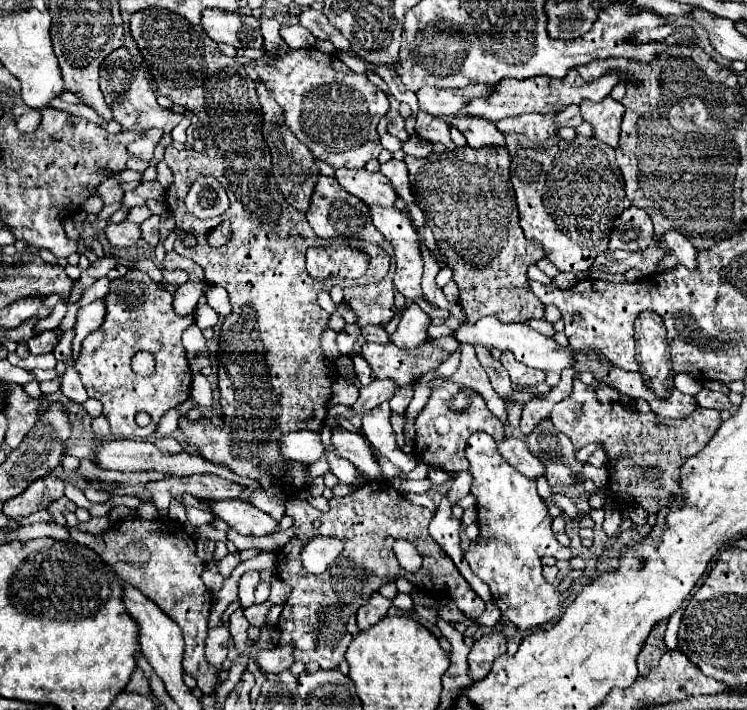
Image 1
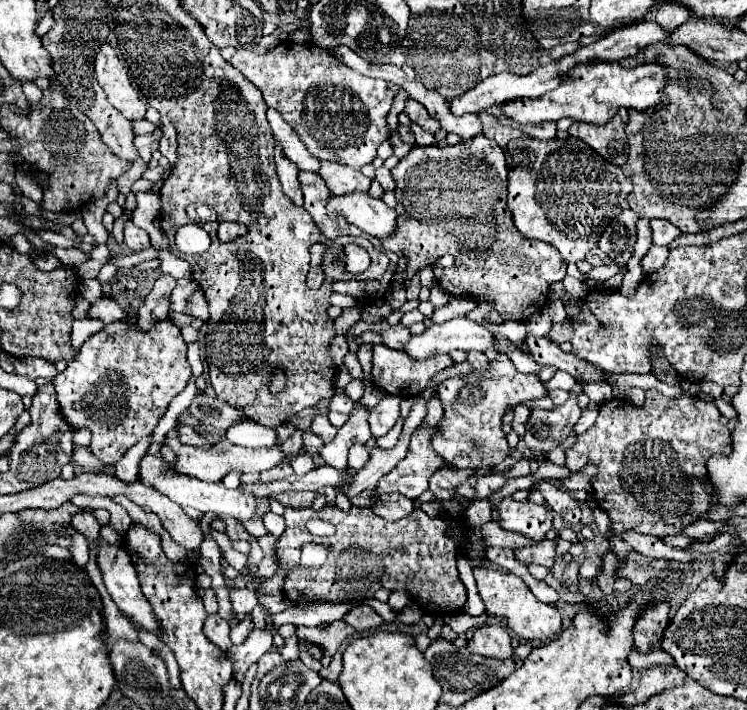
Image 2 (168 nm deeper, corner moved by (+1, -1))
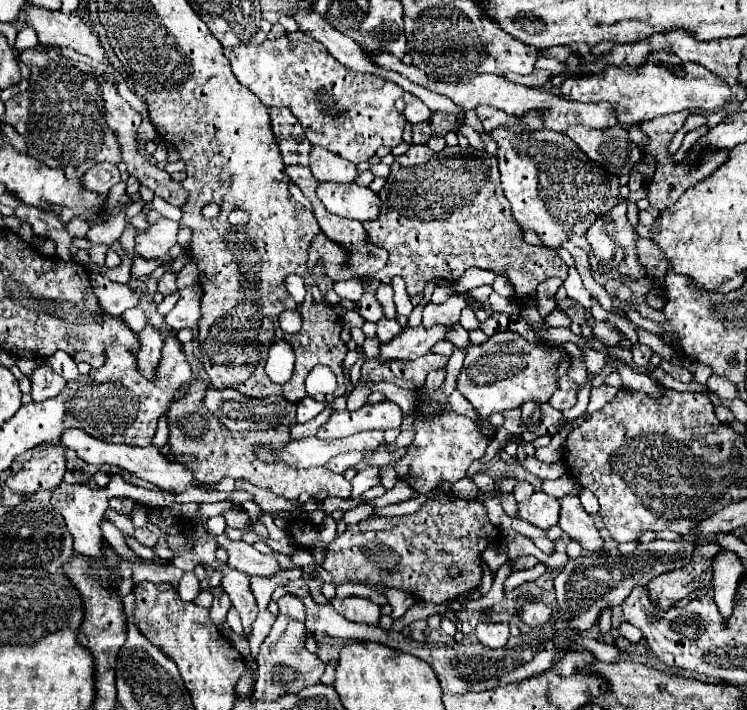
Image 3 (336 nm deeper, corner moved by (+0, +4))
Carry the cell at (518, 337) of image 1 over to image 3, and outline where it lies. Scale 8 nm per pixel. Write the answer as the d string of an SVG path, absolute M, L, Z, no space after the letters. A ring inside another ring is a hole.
M435 324L431 328L417 326L417 328L403 328L403 332L387 344L381 344L379 358L381 360L415 360L417 356L425 356L431 352L435 342L445 340L451 326Z

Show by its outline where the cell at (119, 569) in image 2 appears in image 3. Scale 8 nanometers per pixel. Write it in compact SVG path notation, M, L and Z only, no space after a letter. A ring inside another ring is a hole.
M113 474L113 476L111 476L111 482L109 482L105 488L99 488L99 490L91 490L91 488L85 486L85 484L65 484L65 482L63 482L57 490L53 490L51 504L63 514L65 524L67 524L71 536L73 536L73 542L75 542L75 550L77 550L77 552L87 554L87 556L91 556L91 558L99 558L99 560L105 558L103 550L107 548L107 542L105 542L105 538L103 538L101 520L105 518L105 512L107 512L107 506L109 506L109 498L113 498L113 496L133 498L133 500L145 504L147 508L155 508L155 506L173 506L175 503L184 504L189 502L213 503L229 500L235 502L235 504L242 504L247 500L254 501L251 493L242 490L235 490L233 492L205 492L199 488L193 487L181 494L171 494L169 492L161 492L161 490L149 490L149 488L141 488L141 486L133 486L133 484L125 482L119 474Z

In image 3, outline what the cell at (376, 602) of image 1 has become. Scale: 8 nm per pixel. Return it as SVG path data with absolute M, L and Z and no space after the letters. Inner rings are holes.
M343 598L343 600L331 600L333 608L347 620L359 622L359 624L379 624L381 608L379 604L367 600L367 598Z

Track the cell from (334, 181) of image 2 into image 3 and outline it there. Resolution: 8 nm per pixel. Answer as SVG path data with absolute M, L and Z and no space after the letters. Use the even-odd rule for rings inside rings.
M315 146L311 150L311 158L309 158L309 168L313 172L313 176L319 182L337 182L337 184L351 184L357 178L357 168L355 164L327 152L321 150L319 146Z

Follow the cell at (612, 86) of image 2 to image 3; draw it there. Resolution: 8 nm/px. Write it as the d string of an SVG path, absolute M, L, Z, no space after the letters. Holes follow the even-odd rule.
M655 50L647 62L635 70L623 70L619 66L607 66L599 74L585 74L579 78L567 78L561 84L561 96L573 102L609 102L615 110L619 124L639 124L653 120L661 114L691 110L691 112L715 112L731 100L729 86L713 76L699 64L683 64L671 50Z

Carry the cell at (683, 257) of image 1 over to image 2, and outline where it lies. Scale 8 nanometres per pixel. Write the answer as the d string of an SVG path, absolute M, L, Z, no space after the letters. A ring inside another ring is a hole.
M666 219L650 221L650 229L652 229L652 243L654 245L668 245L668 243L672 243L680 235L680 229L674 227Z

